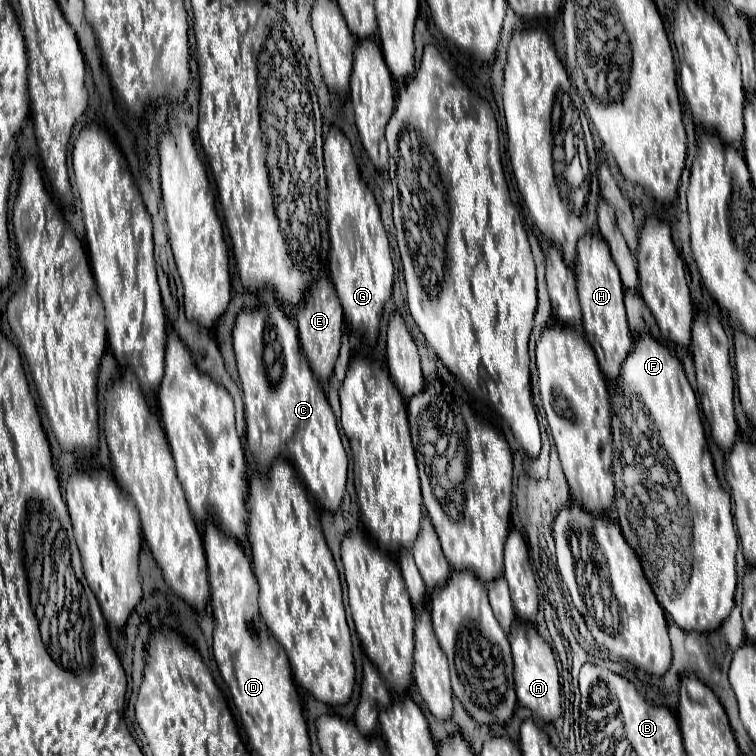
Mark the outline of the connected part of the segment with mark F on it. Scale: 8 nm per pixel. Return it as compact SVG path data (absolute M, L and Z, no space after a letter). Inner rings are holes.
M648 333L640 335L632 353L626 357L620 373L620 387L626 395L636 395L644 403L648 419L674 463L680 487L684 495L688 495L688 511L692 517L692 563L688 579L684 579L684 593L676 593L676 599L668 599L662 609L684 631L714 631L728 619L734 605L738 539L732 523L730 495L720 487L706 447L696 395L678 357Z

